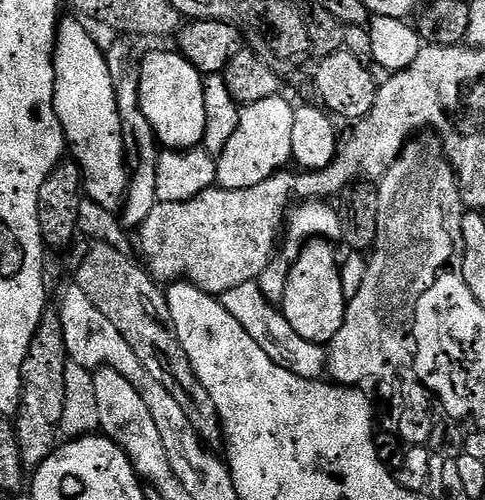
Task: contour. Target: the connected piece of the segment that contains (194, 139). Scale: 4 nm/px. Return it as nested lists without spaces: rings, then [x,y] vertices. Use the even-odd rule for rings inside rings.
[[[177,50],[150,51],[140,59],[139,108],[154,131],[155,140],[163,148],[189,151],[202,142],[204,113],[203,74]]]

